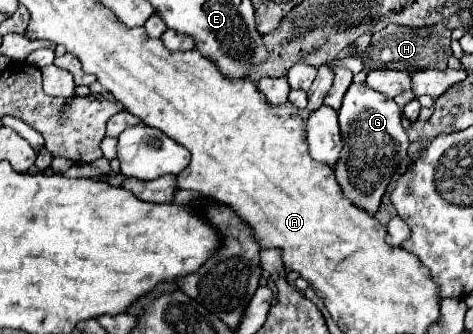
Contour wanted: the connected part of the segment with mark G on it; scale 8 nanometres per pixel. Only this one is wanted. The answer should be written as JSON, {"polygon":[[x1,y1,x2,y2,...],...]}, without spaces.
{"polygon":[[350,84,338,114,340,132,344,138,344,146,334,168,338,186,354,206,368,214,374,214,410,146,408,134,402,126,402,110,392,98,368,88,366,84]]}

